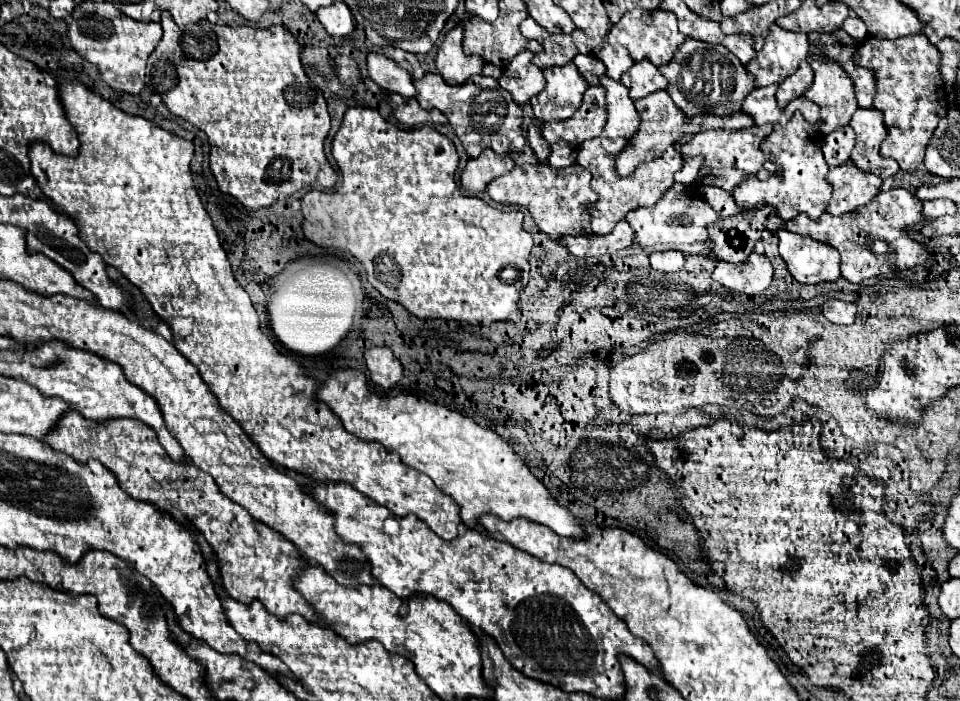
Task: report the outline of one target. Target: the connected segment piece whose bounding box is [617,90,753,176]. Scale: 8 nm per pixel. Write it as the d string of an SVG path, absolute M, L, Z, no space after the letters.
M657 90L653 94L649 94L647 98L641 98L635 102L637 112L641 114L641 128L637 130L637 134L633 136L631 144L617 156L617 172L621 176L629 176L633 172L635 166L653 160L657 156L661 156L669 146L677 144L683 136L687 134L699 134L705 130L743 130L753 126L753 118L745 116L743 112L735 112L733 116L711 116L711 114L701 114L701 116L693 116L689 118L687 114L683 114L675 102L669 98L669 94L665 90Z

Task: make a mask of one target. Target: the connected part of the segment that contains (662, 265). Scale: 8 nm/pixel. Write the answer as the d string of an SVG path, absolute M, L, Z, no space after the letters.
M655 252L651 254L651 266L659 272L677 272L683 268L683 254L681 252Z

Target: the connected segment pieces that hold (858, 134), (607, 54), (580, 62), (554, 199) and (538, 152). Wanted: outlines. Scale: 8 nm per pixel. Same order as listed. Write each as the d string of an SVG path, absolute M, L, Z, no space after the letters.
M875 108L855 110L851 118L851 128L855 130L855 146L851 152L851 162L859 170L873 172L881 178L895 176L899 172L899 164L895 164L889 158L881 158L879 154L879 144L887 134L881 112Z
M605 44L601 50L599 50L599 54L597 54L597 58L605 64L605 76L609 76L609 78L613 78L613 80L619 80L621 78L621 74L625 72L625 70L629 70L631 66L633 66L633 60L631 60L631 56L627 54L627 50L623 48L623 46L609 46L609 44Z
M579 54L579 56L575 56L573 62L577 64L579 72L587 78L587 82L589 82L591 86L599 84L599 76L597 76L597 72L595 72L595 66L601 66L601 74L603 74L603 64L601 64L597 58L593 58L593 56L585 56L585 54Z
M523 164L515 166L505 176L499 176L487 186L487 194L491 200L499 204L513 204L529 210L541 232L545 232L551 240L559 240L561 236L593 236L589 228L589 206L597 202L597 194L589 186L591 176L579 164L571 164L567 168L551 168L547 164Z
M533 120L535 124L529 124L529 142L531 142L531 148L535 152L535 156L539 158L539 162L547 160L549 154L551 154L551 148L547 144L547 140L543 140L543 136L539 134L539 128L537 128L537 120Z

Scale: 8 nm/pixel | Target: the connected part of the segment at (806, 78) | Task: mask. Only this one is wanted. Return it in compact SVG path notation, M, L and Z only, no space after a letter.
M805 60L805 62L801 62L801 68L799 68L793 76L789 76L785 82L779 84L777 94L775 94L779 108L785 110L785 106L787 106L791 100L803 96L803 92L811 86L811 82L813 82L813 70L811 70L809 62Z

